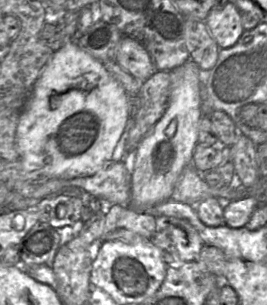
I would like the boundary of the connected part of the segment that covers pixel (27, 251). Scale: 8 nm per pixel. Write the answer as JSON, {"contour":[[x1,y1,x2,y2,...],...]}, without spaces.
{"contour":[[37,223,20,244,21,265,29,268,35,265,52,265,59,247,64,241,62,231,46,223]]}

